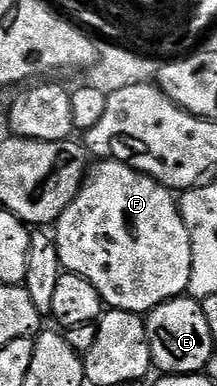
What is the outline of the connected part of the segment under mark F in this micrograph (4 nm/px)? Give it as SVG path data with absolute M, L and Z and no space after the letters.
M102 159L95 165L98 166L93 166L92 176L83 184L78 197L72 199L53 226L60 263L65 272L88 279L110 309L145 315L173 297L183 296L190 288L192 243L188 227L175 194L166 186L113 159Z

